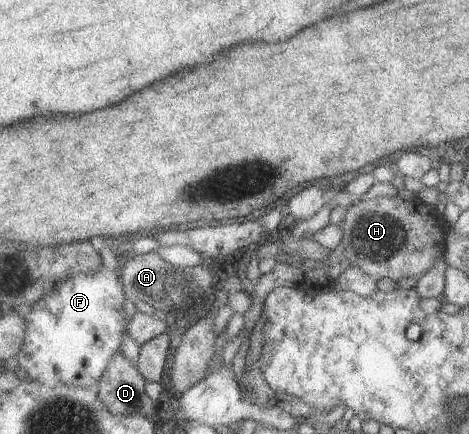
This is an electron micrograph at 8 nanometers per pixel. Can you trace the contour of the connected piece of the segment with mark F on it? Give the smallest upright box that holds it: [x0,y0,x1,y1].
[19,267,129,392]

